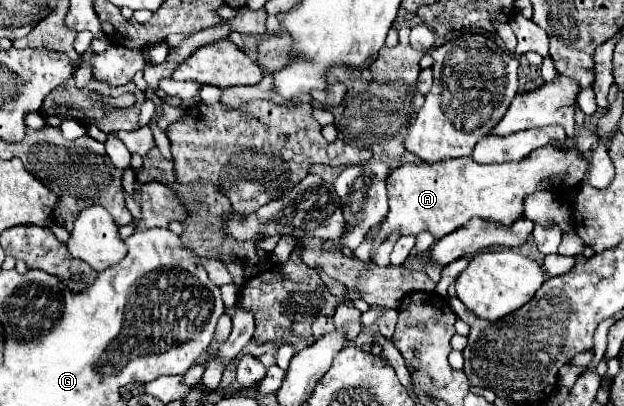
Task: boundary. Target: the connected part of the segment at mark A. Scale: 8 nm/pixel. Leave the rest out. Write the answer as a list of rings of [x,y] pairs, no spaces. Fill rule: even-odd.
[[[557,144],[541,146],[521,162],[475,164],[471,158],[447,158],[435,164],[403,164],[387,178],[391,208],[379,236],[385,238],[393,230],[417,236],[427,230],[435,240],[441,240],[471,218],[513,224],[523,216],[525,196],[543,190],[543,182],[551,182],[549,190],[555,188],[563,194],[575,190],[583,182],[587,170],[589,162],[577,154],[575,146],[561,148]]]

